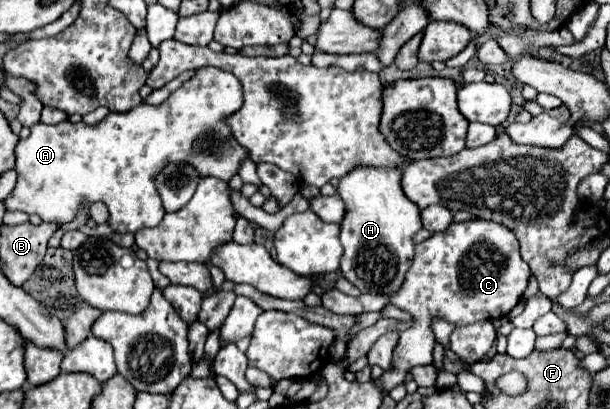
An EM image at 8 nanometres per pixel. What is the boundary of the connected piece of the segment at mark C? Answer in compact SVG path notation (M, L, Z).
M471 218L461 224L453 222L447 230L437 232L431 238L427 238L425 242L417 244L413 266L409 268L405 282L401 284L401 290L391 296L391 302L397 308L411 314L413 324L409 330L401 332L401 336L399 336L399 344L393 354L393 370L389 370L381 376L383 390L389 392L397 384L403 384L409 368L433 364L433 346L437 340L431 330L431 322L435 318L447 320L449 324L455 324L455 326L467 326L467 324L475 324L475 322L483 322L483 320L501 318L517 306L517 302L521 300L521 296L529 284L529 276L531 276L531 270L529 270L529 264L523 262L523 258L519 254L517 238L513 236L513 232L509 228L499 226L497 222L485 222L481 218Z

